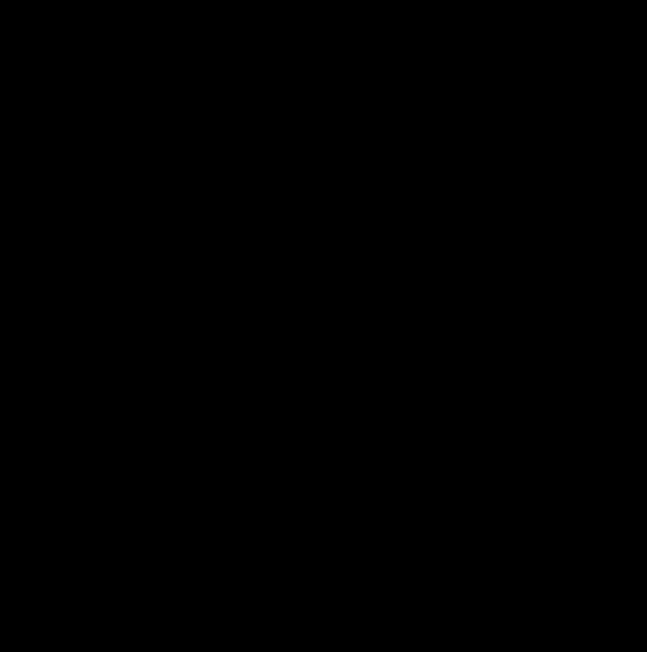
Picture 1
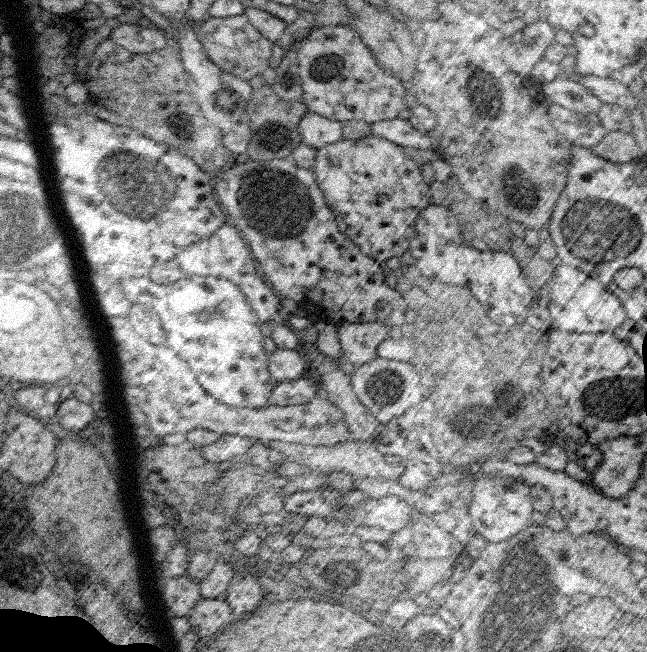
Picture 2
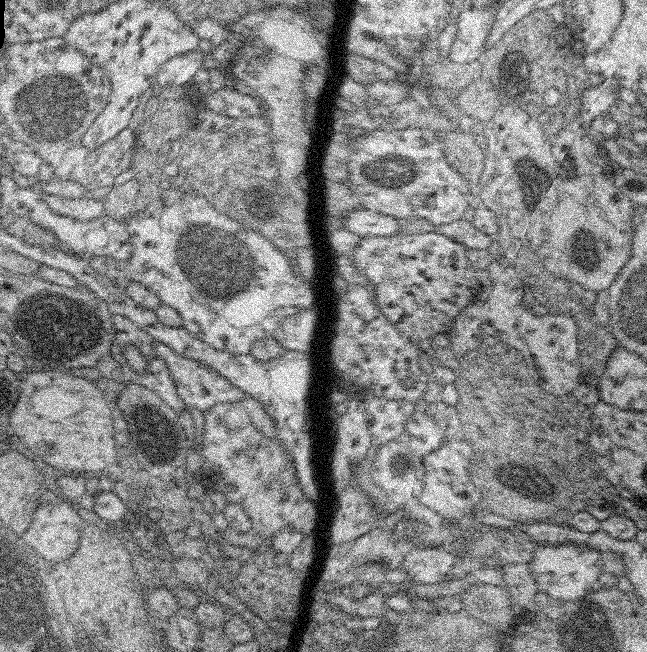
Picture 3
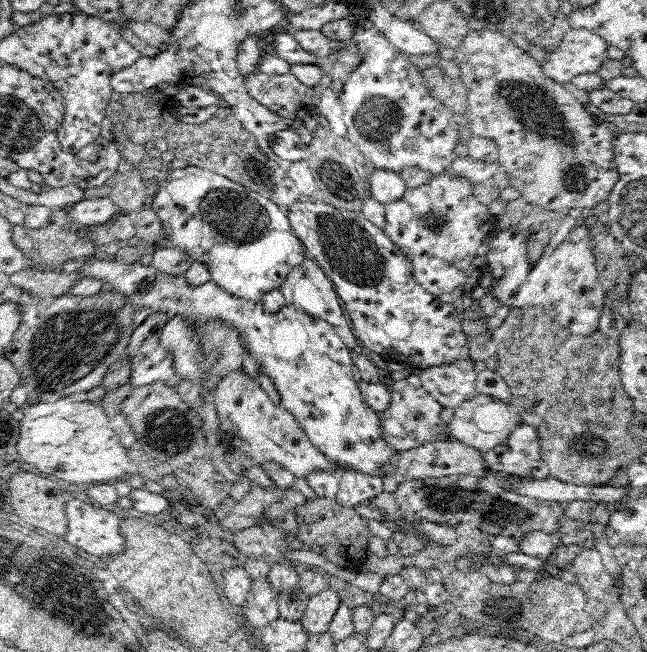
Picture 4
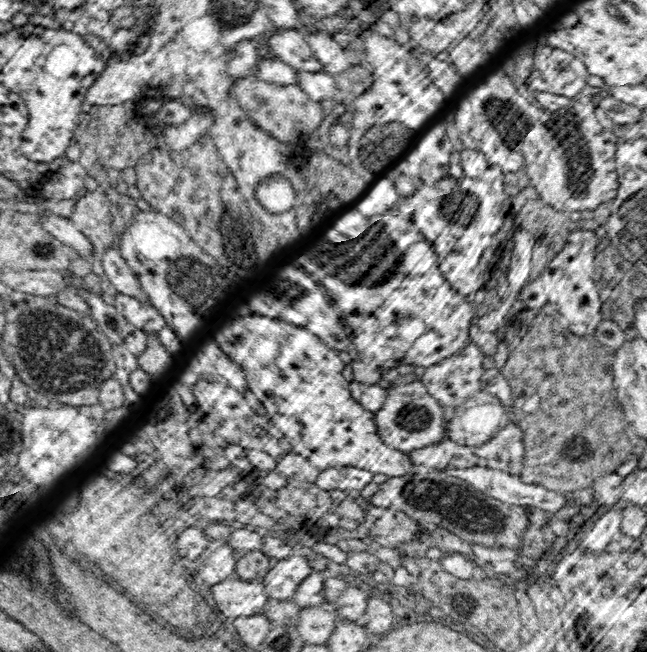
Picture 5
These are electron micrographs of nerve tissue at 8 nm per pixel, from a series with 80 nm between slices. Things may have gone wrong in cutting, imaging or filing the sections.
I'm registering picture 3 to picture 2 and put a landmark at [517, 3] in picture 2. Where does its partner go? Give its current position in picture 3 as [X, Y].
[567, 100]

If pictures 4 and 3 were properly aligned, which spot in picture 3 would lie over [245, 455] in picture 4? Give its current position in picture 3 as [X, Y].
[218, 493]

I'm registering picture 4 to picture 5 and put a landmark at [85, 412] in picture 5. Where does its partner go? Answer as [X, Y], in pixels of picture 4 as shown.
[87, 398]

